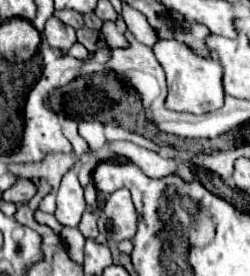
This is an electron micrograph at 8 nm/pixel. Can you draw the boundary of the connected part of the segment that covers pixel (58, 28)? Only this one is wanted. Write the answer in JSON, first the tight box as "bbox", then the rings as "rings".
{"bbox":[43,17,77,53],"rings":[[[49,17],[45,23],[45,31],[43,31],[45,41],[49,43],[49,47],[59,49],[63,53],[67,53],[71,49],[71,45],[77,41],[75,39],[75,29],[63,25],[59,19]]]}

